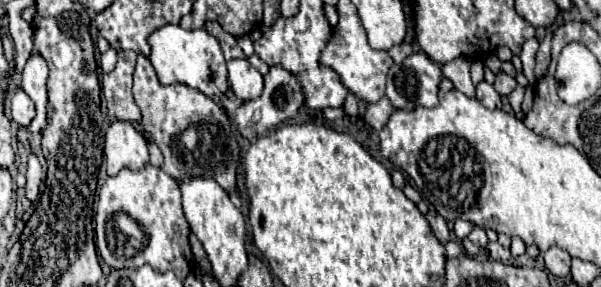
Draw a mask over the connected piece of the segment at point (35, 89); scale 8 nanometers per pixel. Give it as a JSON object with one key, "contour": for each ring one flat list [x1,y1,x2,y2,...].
{"contour":[[30,54,24,72,22,72,22,84,20,88,36,102,36,118,28,124,28,132,40,132,46,124,46,78,48,78,48,66,46,60,40,54]]}

